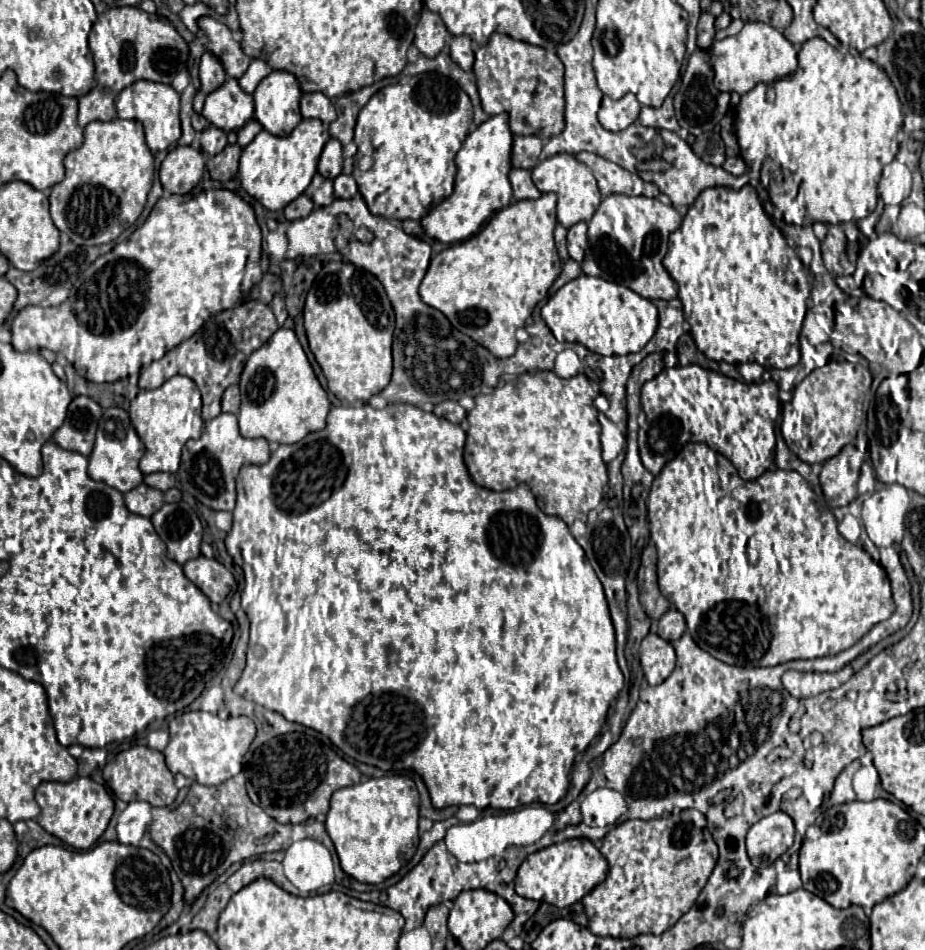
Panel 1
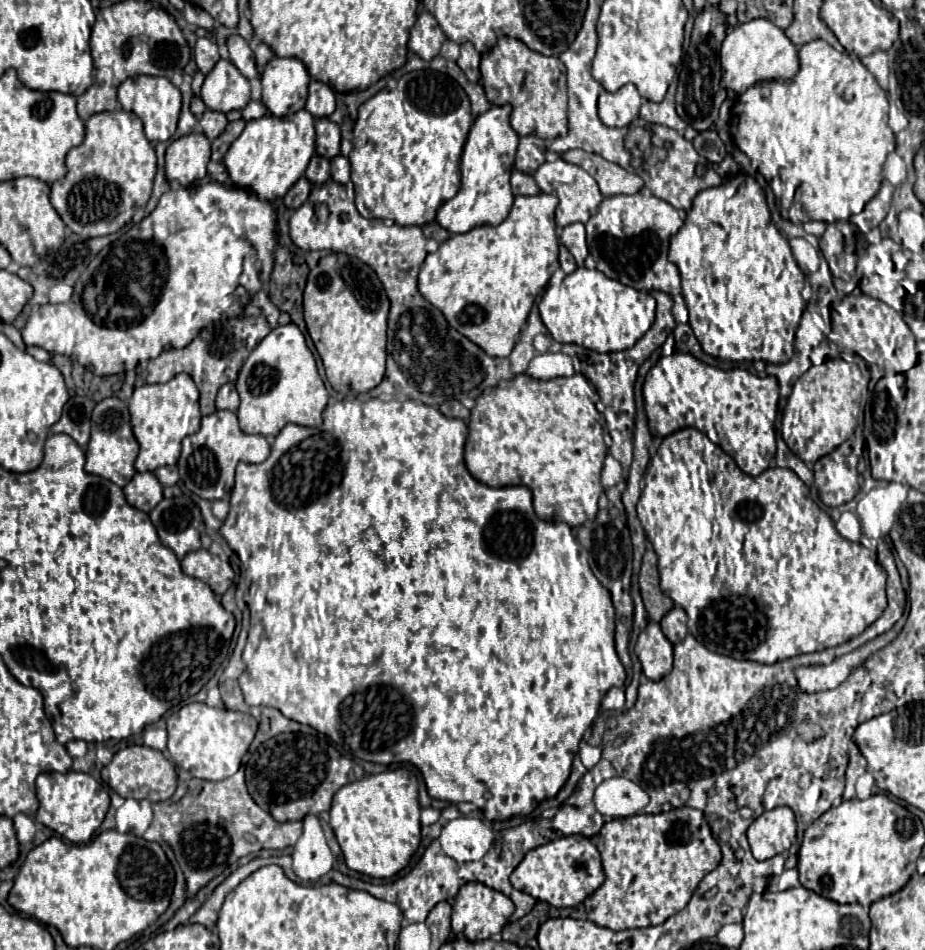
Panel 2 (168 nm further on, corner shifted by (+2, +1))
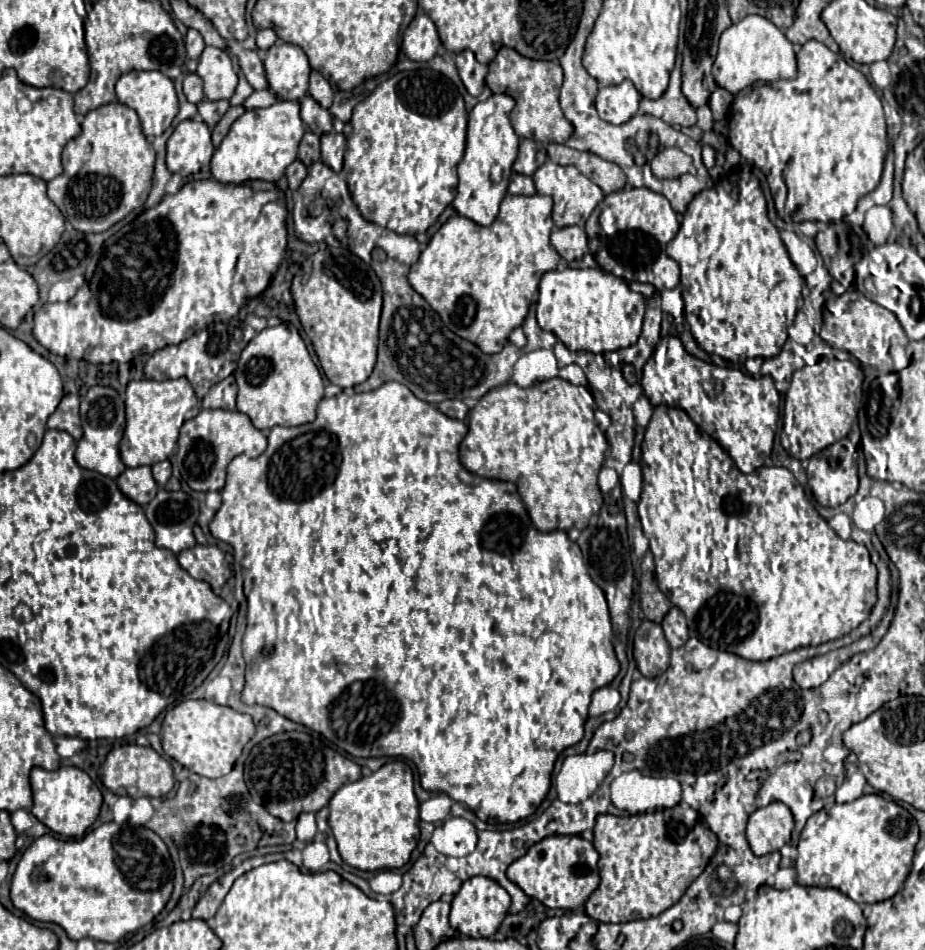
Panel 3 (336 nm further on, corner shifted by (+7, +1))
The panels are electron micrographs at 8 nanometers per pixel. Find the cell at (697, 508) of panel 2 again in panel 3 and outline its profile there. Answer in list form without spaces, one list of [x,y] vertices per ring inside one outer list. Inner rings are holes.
[[[668,405],[654,407],[652,419],[644,433],[640,463],[642,463],[644,487],[642,487],[642,497],[638,503],[638,513],[640,513],[644,535],[650,539],[650,551],[654,555],[654,563],[656,563],[656,579],[658,579],[662,593],[666,593],[666,597],[672,601],[672,605],[676,605],[686,615],[688,629],[690,629],[692,637],[698,637],[708,647],[730,651],[734,655],[750,659],[750,661],[766,661],[766,659],[778,657],[782,653],[794,651],[798,647],[820,645],[820,643],[844,637],[846,633],[856,629],[870,615],[870,611],[876,603],[876,575],[878,573],[876,573],[874,563],[870,561],[868,549],[852,539],[848,539],[848,541],[840,539],[830,529],[826,519],[820,517],[820,513],[814,509],[814,505],[808,503],[804,489],[800,487],[800,483],[794,479],[794,475],[788,469],[763,466],[750,475],[744,475],[742,471],[738,471],[734,467],[730,455],[712,437],[702,433],[702,429],[698,429],[698,425],[694,425],[694,421],[690,421],[690,417],[684,409],[674,409]]]

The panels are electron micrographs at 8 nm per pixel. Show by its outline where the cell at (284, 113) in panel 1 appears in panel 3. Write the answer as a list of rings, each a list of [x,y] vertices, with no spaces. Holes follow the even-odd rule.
[[[276,43],[266,51],[264,59],[270,89],[286,101],[302,99],[308,93],[310,65],[302,47],[292,43]]]

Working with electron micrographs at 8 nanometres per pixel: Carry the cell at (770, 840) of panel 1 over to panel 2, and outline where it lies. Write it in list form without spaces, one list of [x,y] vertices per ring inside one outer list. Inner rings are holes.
[[[777,807],[759,815],[747,829],[747,839],[757,861],[771,859],[787,851],[795,839],[795,815],[787,807]]]

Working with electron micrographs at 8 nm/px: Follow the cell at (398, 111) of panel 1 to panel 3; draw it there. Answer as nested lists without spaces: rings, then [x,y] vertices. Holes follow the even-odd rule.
[[[432,69],[398,71],[380,83],[364,101],[360,101],[350,119],[351,133],[346,136],[344,175],[352,201],[366,221],[374,221],[396,233],[424,233],[456,195],[456,165],[466,145],[466,107],[456,85]]]

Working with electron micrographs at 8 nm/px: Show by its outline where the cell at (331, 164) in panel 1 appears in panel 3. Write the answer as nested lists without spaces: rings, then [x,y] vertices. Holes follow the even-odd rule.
[[[306,95],[300,101],[300,115],[302,121],[306,123],[306,127],[318,135],[330,133],[332,131],[332,115],[328,109],[322,109],[322,105],[318,105],[310,95]]]

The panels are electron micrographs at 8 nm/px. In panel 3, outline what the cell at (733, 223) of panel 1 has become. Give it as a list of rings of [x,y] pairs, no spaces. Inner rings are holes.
[[[738,171],[720,179],[712,189],[694,197],[684,213],[678,235],[668,243],[668,255],[680,265],[680,285],[684,297],[684,315],[692,335],[706,353],[716,353],[726,361],[744,361],[748,357],[774,357],[788,339],[788,327],[798,311],[798,297],[804,277],[788,257],[778,229],[766,215],[766,199],[758,177],[750,171]]]

